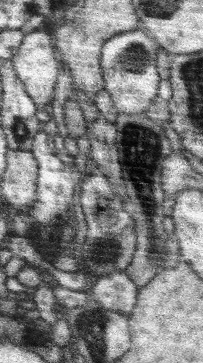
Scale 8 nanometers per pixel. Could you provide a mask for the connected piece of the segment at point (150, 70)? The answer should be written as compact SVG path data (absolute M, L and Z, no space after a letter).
M141 27L116 34L105 42L100 60L101 70L104 72L104 90L110 95L118 113L146 113L152 105L161 80L155 66L159 45Z

